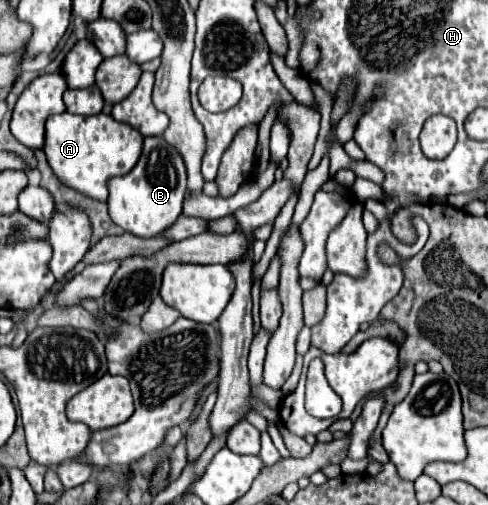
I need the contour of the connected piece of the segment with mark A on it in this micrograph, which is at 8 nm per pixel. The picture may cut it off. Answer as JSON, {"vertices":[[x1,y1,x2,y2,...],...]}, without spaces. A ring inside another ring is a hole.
{"vertices":[[62,112,46,120,44,152,50,168,64,186,106,202,106,180,112,176,124,176,134,168,142,150,142,140,144,136,136,128,116,122,108,114,76,116]]}

